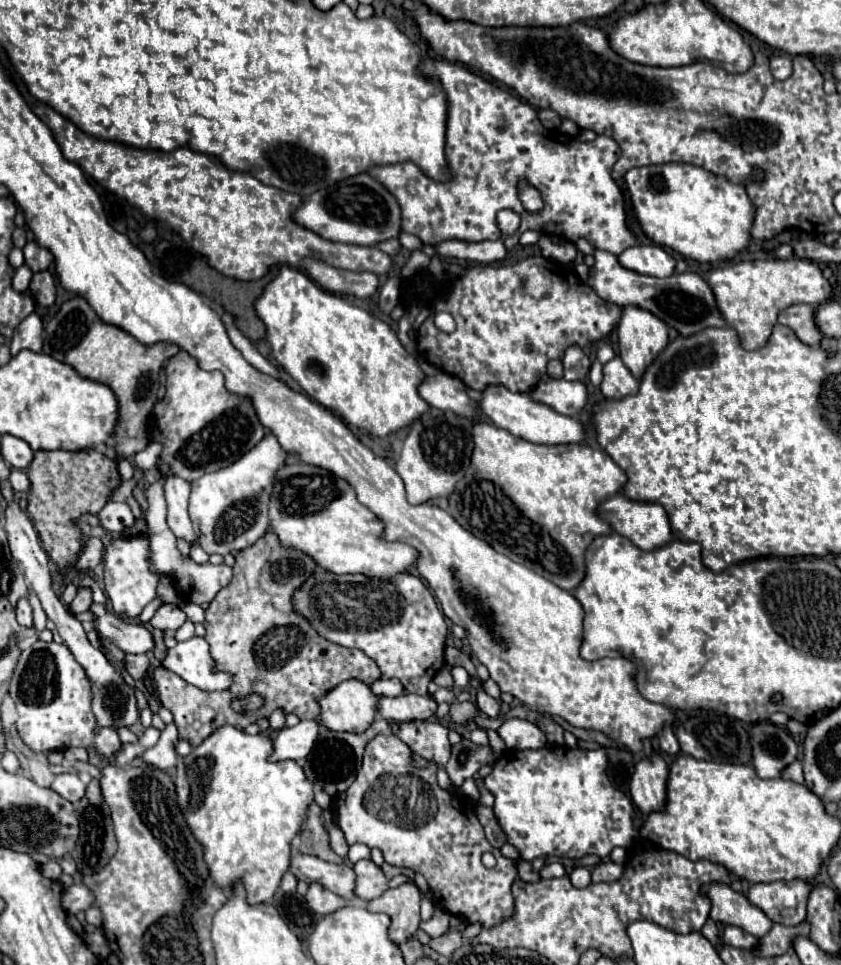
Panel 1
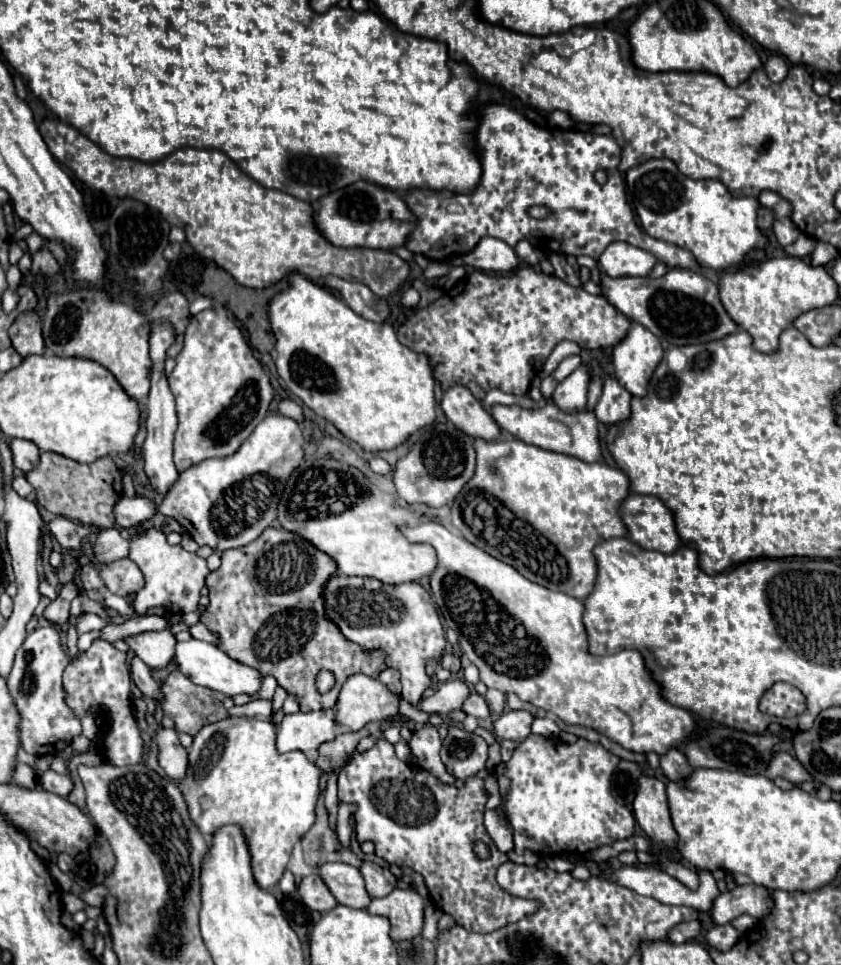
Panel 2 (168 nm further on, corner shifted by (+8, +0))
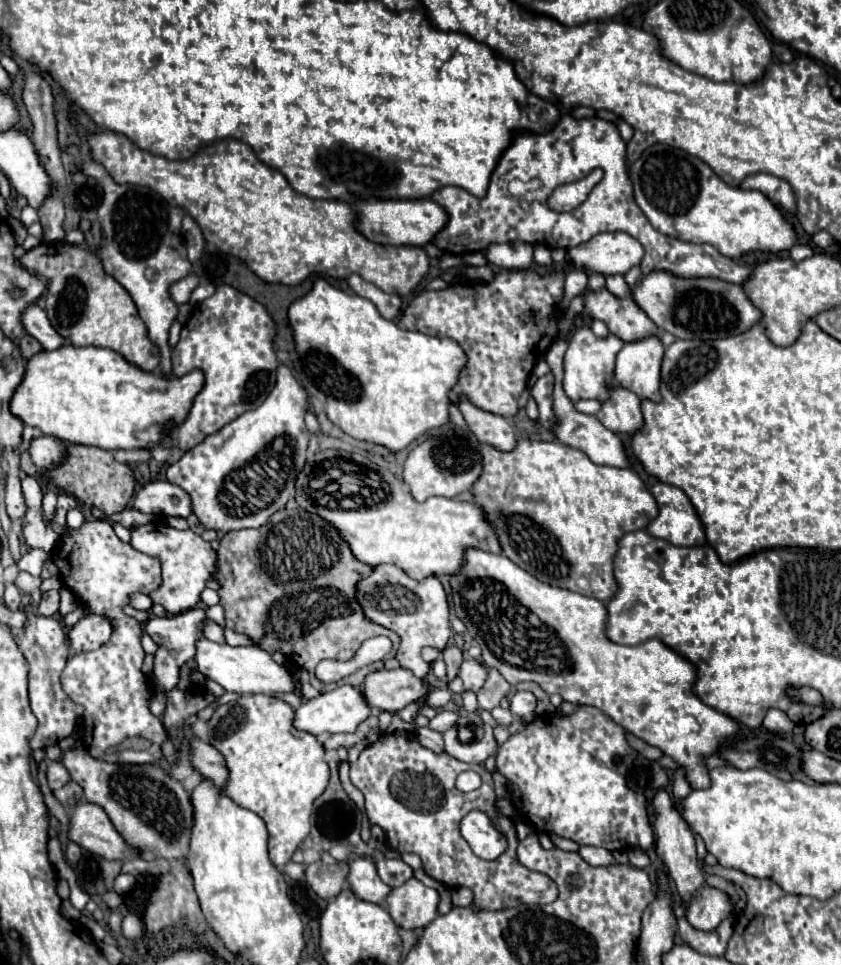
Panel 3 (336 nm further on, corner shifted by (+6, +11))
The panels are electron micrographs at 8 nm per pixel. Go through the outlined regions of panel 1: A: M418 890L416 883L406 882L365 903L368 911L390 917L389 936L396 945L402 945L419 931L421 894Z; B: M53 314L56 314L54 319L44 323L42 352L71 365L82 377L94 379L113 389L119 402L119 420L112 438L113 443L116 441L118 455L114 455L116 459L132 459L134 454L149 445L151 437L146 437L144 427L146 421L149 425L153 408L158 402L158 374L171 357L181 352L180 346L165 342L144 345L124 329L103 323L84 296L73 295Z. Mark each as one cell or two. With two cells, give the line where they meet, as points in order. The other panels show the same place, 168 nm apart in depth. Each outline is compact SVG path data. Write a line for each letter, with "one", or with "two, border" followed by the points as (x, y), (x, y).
A: one
B: one

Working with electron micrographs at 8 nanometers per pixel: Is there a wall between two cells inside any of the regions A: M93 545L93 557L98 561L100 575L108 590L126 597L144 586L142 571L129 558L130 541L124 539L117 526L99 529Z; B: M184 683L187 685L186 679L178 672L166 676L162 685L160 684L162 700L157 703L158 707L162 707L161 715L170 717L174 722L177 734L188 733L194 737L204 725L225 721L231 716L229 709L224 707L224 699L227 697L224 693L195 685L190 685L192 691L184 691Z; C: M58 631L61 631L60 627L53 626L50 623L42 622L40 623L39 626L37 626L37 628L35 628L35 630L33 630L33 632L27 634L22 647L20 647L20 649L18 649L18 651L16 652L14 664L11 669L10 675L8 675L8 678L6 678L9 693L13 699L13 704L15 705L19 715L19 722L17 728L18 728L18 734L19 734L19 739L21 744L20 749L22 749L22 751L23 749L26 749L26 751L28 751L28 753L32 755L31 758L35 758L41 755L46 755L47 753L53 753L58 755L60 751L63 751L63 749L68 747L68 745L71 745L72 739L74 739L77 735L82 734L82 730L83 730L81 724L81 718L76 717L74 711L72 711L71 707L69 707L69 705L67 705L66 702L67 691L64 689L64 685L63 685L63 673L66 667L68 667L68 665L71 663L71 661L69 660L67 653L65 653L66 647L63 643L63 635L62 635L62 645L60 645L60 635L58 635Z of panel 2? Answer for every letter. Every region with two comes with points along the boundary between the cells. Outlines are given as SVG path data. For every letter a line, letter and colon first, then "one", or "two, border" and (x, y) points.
A: two, border (128, 558), (124, 557), (107, 564), (99, 564)
B: one
C: one

